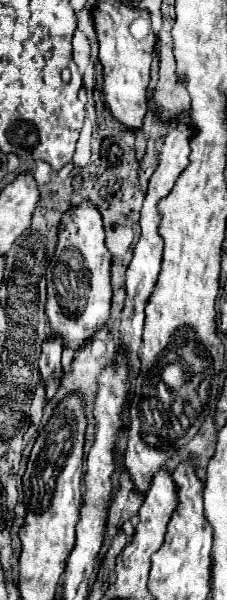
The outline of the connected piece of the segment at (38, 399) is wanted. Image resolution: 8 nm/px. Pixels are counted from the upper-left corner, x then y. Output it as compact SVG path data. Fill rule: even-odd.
M38 384L34 391L34 397L32 397L30 407L30 423L32 423L32 425L34 425L34 422L41 420L43 416L43 409L46 403L45 394L44 384Z

